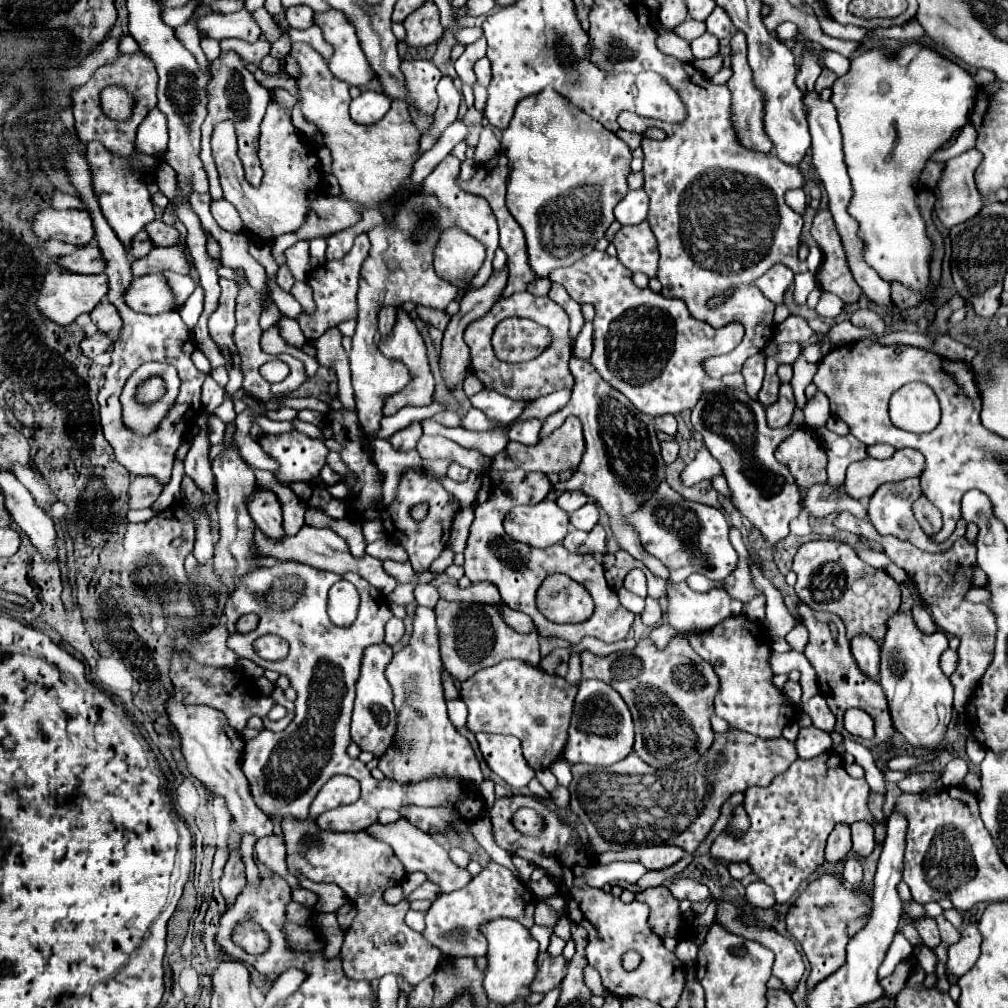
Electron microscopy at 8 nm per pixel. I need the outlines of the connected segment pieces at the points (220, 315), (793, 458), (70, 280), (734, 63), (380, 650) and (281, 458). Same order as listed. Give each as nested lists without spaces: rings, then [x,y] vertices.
[[[219,280],[221,284],[221,298],[219,298],[219,308],[211,314],[209,318],[209,334],[213,342],[219,346],[223,354],[235,352],[235,342],[233,342],[233,330],[235,330],[235,298],[239,292],[239,286],[235,280]]]
[[[799,428],[777,448],[777,456],[791,468],[801,488],[807,488],[815,482],[827,482],[827,454],[813,430]]]
[[[51,264],[45,276],[45,286],[39,292],[39,310],[43,310],[43,314],[49,320],[55,320],[57,324],[71,324],[79,314],[91,312],[105,294],[107,294],[107,276],[75,274],[75,272],[69,272],[65,268]]]
[[[737,32],[731,38],[731,70],[733,70],[733,76],[727,82],[727,86],[731,88],[731,94],[733,94],[733,120],[735,120],[735,130],[739,130],[739,140],[747,148],[753,148],[757,152],[769,152],[773,144],[763,126],[765,100],[763,100],[763,92],[755,86],[753,70],[747,64],[747,42],[743,32]]]
[[[377,644],[367,648],[363,656],[363,666],[361,666],[361,676],[357,680],[357,696],[355,696],[355,706],[353,706],[353,722],[351,722],[351,740],[375,758],[381,758],[385,750],[391,746],[395,738],[395,724],[397,724],[397,712],[393,706],[393,690],[385,678],[385,668],[391,662],[393,650],[387,644]]]
[[[297,430],[293,432],[285,432],[285,434],[263,434],[259,436],[259,446],[263,448],[265,454],[269,454],[277,464],[279,464],[279,470],[275,472],[275,478],[279,484],[283,486],[289,486],[293,482],[311,482],[319,476],[321,468],[327,464],[327,454],[329,454],[329,448],[325,446],[323,440],[317,440],[317,438],[309,438],[307,434],[301,434]]]

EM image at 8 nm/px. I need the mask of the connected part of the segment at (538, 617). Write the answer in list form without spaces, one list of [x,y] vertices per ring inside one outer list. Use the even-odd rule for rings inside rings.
[[[511,470],[511,472],[491,472],[483,474],[483,484],[479,488],[475,508],[483,506],[483,522],[473,522],[467,548],[465,548],[465,576],[477,584],[477,582],[491,582],[499,588],[499,594],[503,602],[519,612],[525,612],[533,618],[537,630],[543,636],[561,636],[567,642],[579,642],[583,636],[595,636],[603,642],[619,642],[627,636],[631,624],[633,624],[633,614],[621,606],[617,592],[609,588],[603,576],[603,564],[591,556],[591,554],[573,554],[569,552],[561,542],[549,548],[531,548],[527,544],[517,544],[503,528],[503,518],[509,514],[513,506],[519,504],[537,504],[545,500],[549,494],[551,484],[549,478],[541,472],[523,472],[523,470]],[[549,574],[567,574],[571,580],[583,584],[593,600],[595,600],[595,612],[589,620],[579,622],[579,624],[555,624],[547,620],[539,608],[537,608],[537,590],[541,582]],[[611,626],[623,626],[621,630],[613,630]]]

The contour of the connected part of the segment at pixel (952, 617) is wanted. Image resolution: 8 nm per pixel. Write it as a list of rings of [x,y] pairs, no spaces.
[[[843,512],[837,514],[837,518],[833,520],[833,526],[837,530],[849,530],[857,536],[863,536],[871,542],[877,542],[883,552],[901,568],[905,568],[913,582],[915,582],[915,590],[917,596],[929,606],[933,620],[949,634],[957,636],[961,640],[959,646],[959,664],[957,670],[949,676],[953,688],[955,688],[955,710],[959,714],[965,712],[967,702],[973,694],[973,688],[977,686],[977,682],[981,680],[981,674],[987,670],[991,656],[993,656],[993,646],[995,646],[995,616],[991,616],[991,610],[987,608],[987,604],[971,604],[965,602],[963,596],[965,592],[971,588],[969,578],[965,580],[953,580],[953,572],[963,564],[963,566],[975,566],[975,544],[969,540],[957,540],[953,544],[951,550],[947,552],[939,552],[939,554],[929,554],[925,550],[919,550],[917,546],[911,546],[909,542],[901,542],[895,536],[879,536],[875,532],[875,528],[867,522],[867,520],[857,520],[853,514]]]

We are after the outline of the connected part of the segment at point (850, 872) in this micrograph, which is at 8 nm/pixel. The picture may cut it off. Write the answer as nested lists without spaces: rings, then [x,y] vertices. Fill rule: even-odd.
[[[847,858],[847,860],[845,860],[843,878],[845,878],[853,888],[859,888],[859,886],[861,886],[863,870],[861,870],[861,862],[859,862],[857,858]]]

